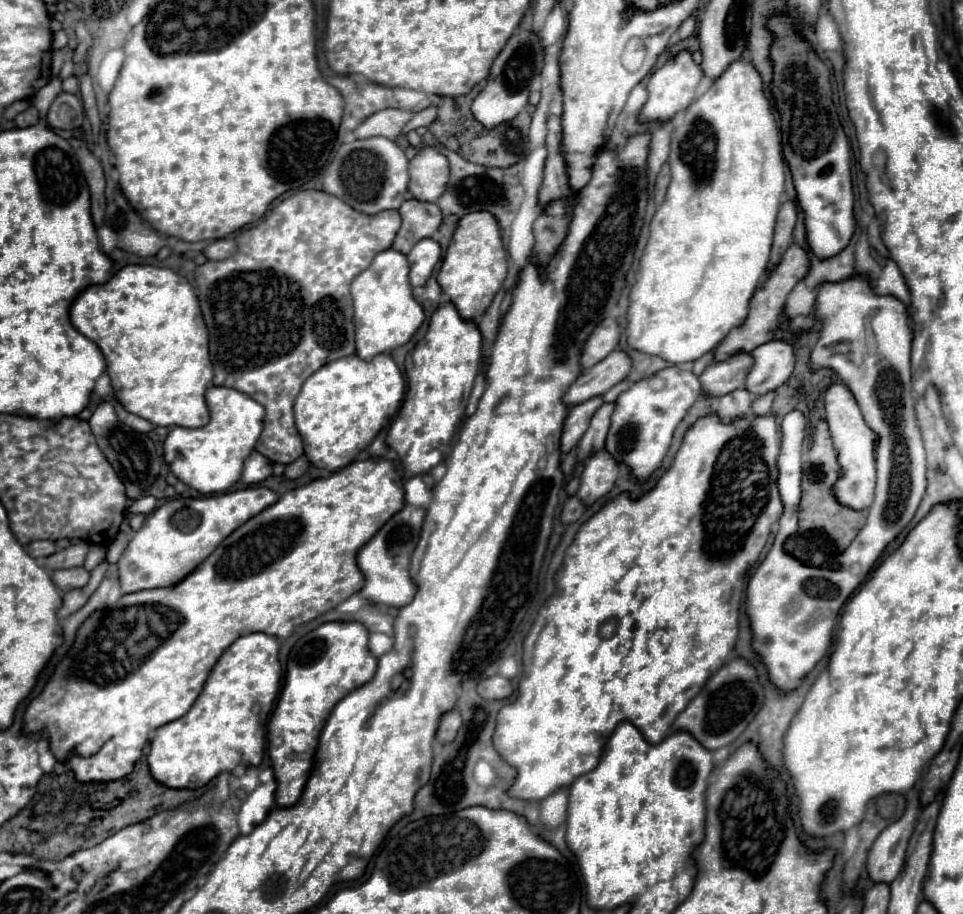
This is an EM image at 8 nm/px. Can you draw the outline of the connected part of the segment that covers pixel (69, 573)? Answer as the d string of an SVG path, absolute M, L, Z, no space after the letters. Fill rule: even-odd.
M70 568L70 570L56 570L52 574L52 582L56 584L56 588L60 588L62 592L74 590L74 588L82 588L88 582L88 572L84 568Z

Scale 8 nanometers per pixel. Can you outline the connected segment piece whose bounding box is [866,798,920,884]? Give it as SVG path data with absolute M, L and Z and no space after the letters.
M914 798L914 802L908 804L902 818L886 826L880 832L880 836L874 840L866 862L866 870L872 882L890 884L900 874L906 858L906 846L914 832L918 814L920 814L920 804L918 798Z

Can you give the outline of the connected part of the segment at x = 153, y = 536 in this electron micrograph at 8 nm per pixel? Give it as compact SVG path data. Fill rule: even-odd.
M252 486L216 496L182 498L182 500L174 498L164 502L148 516L144 526L134 534L122 558L118 560L122 592L138 592L178 584L204 558L208 558L226 536L230 536L254 514L260 514L266 506L272 506L276 500L278 494L274 490L266 486ZM180 512L182 512L182 524L180 524Z

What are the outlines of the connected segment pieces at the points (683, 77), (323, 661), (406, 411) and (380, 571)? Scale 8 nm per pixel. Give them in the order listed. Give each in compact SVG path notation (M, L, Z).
M680 52L676 58L670 58L662 68L658 68L650 80L648 80L648 100L640 110L638 122L642 124L650 124L650 122L658 122L658 124L668 124L678 112L686 110L686 106L690 106L690 102L696 96L696 88L698 82L702 80L702 68L698 64L694 64L690 52Z
M328 622L302 636L290 650L286 680L268 722L268 752L276 778L276 806L294 806L314 766L318 736L332 708L352 690L372 680L376 658L368 650L368 630L360 622Z
M454 304L440 306L430 318L426 336L414 346L406 358L408 394L394 418L386 444L402 460L404 478L426 474L444 460L444 454L464 418L466 400L472 392L474 378L480 372L482 336L474 322L458 316Z
M404 506L380 528L380 532L374 534L374 538L370 538L370 542L366 542L366 546L362 546L362 550L358 550L356 564L364 574L364 588L358 594L370 600L370 604L402 608L406 606L406 602L412 602L416 586L410 580L408 566L410 566L410 554L418 544L418 530L422 528L424 516L426 516L424 508Z

